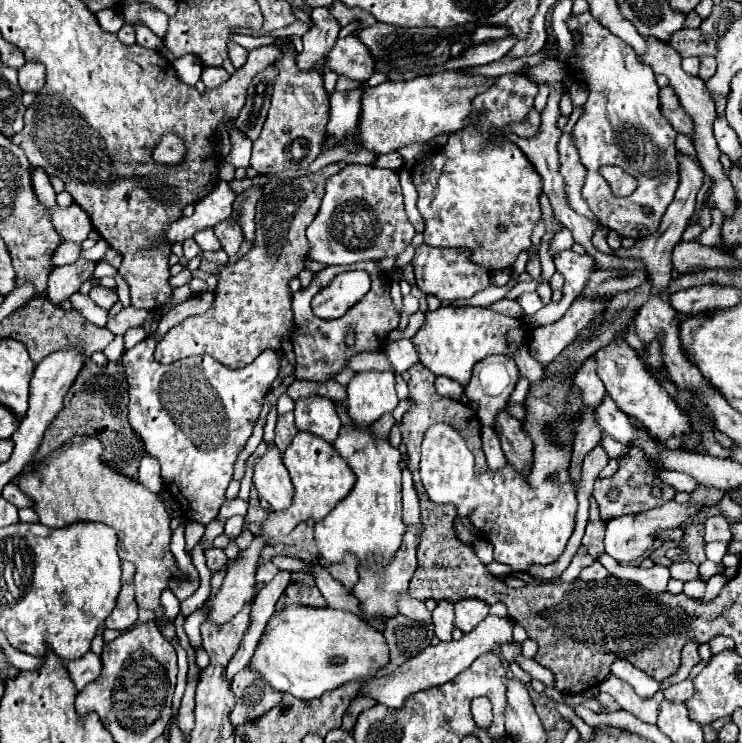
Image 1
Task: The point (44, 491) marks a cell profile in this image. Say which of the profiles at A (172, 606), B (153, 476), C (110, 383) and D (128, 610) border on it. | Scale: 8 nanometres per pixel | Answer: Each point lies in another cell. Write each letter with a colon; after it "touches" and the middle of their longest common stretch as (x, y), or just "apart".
A: touches (161, 595)
B: touches (147, 488)
C: touches (100, 456)
D: touches (134, 580)

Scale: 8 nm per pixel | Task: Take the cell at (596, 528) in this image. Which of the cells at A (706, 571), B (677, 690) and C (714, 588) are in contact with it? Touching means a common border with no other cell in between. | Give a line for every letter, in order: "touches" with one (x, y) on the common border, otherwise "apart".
A: apart
B: apart
C: apart

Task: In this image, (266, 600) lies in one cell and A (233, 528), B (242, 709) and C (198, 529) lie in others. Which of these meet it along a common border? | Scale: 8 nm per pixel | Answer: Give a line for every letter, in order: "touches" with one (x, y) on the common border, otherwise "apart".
A: apart
B: touches (239, 671)
C: apart

